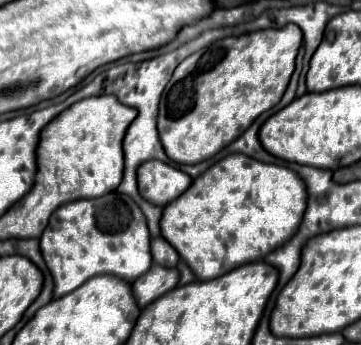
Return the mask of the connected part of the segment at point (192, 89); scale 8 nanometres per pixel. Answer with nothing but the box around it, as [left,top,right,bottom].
[159,26,303,164]

